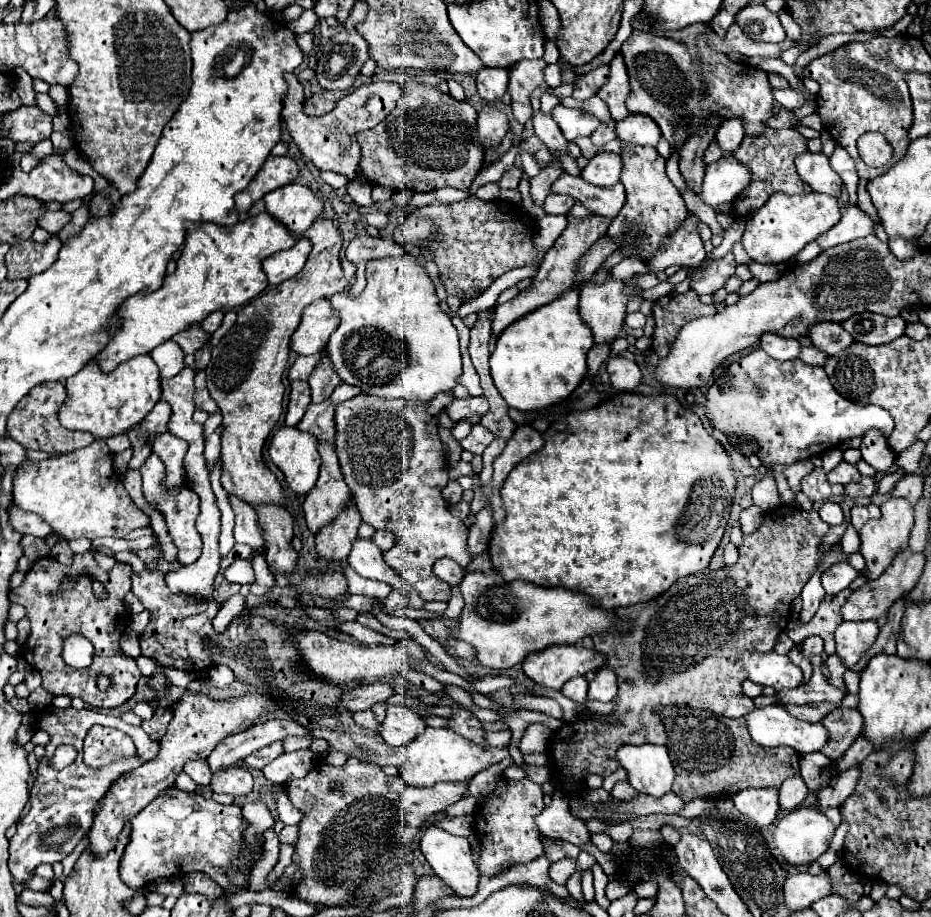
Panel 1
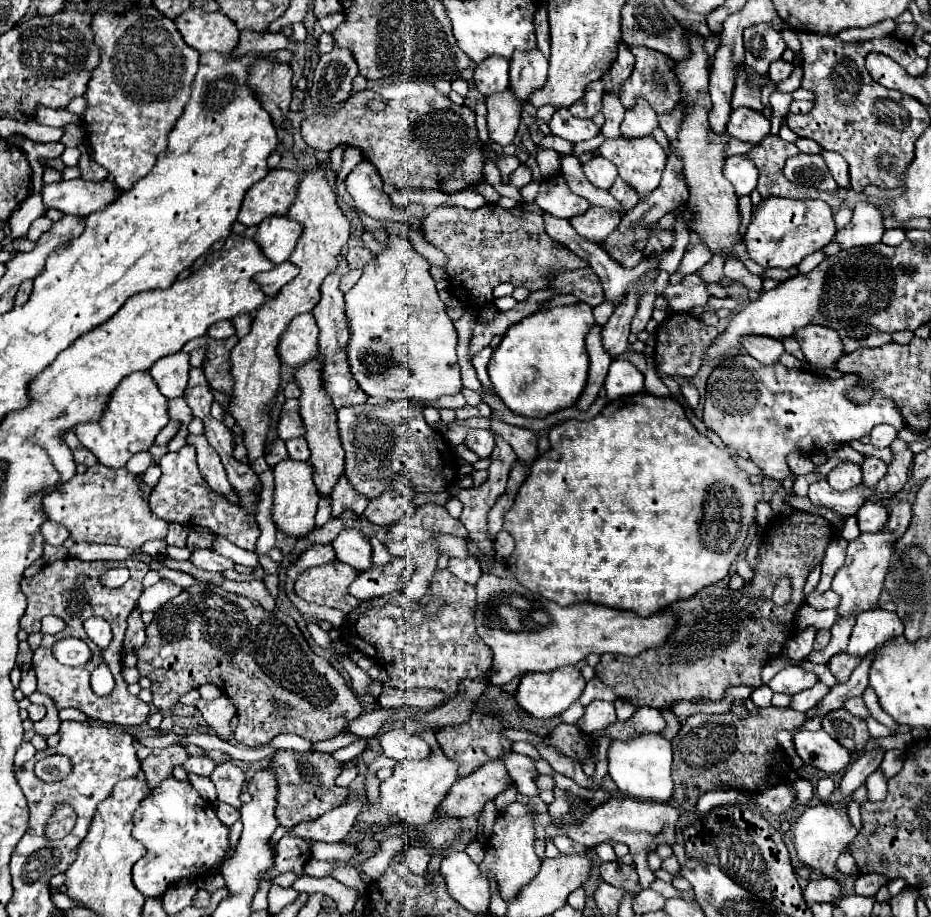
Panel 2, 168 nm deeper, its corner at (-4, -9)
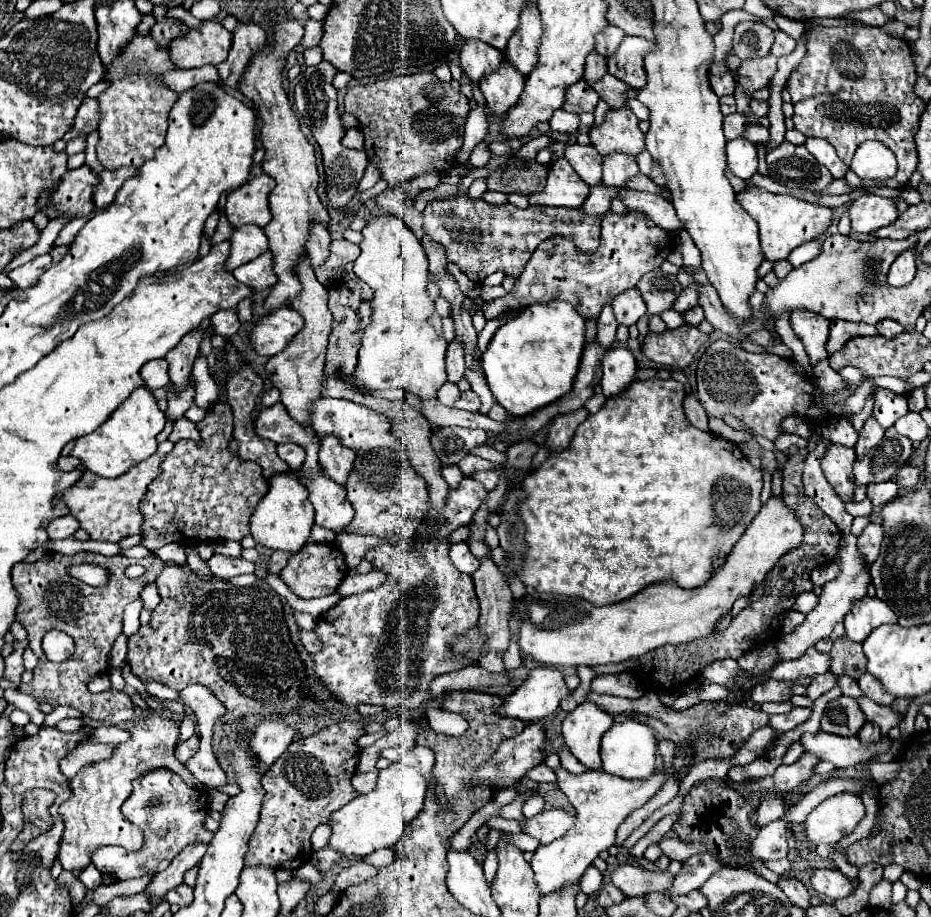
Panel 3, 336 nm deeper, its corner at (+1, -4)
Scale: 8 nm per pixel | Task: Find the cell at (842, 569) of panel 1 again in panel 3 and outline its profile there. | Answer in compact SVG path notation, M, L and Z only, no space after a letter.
M800 593L800 595L796 597L796 603L794 603L792 609L808 615L808 613L816 607L816 603L818 603L818 597L816 597L814 593Z

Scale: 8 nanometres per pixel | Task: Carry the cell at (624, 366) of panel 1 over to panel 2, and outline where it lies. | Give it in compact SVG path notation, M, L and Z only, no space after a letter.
M615 360L609 368L609 374L605 380L605 390L607 390L609 400L639 394L641 390L645 390L643 374L631 362Z

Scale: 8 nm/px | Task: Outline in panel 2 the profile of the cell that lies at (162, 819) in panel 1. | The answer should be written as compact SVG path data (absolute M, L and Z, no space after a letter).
M175 778L165 780L141 802L133 828L133 838L147 848L147 854L133 866L133 882L141 894L161 896L173 882L183 878L199 882L205 874L219 870L229 852L229 826L211 808L193 786Z

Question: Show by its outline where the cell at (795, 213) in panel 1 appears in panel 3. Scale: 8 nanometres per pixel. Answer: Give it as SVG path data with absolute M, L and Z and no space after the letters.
M748 185L744 191L736 193L736 201L758 223L762 253L768 261L786 259L792 253L792 249L796 249L798 245L824 235L828 231L828 227L832 225L832 221L834 221L832 209L800 201L792 195L770 193L770 191L760 189L760 187L750 187Z

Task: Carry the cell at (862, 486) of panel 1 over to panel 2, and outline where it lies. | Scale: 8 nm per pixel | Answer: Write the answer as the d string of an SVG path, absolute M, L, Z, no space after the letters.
M867 456L861 468L863 468L863 484L865 484L867 488L871 488L871 490L875 490L877 482L879 482L879 480L885 476L885 472L887 472L887 464L885 464L883 460L875 458L875 456Z

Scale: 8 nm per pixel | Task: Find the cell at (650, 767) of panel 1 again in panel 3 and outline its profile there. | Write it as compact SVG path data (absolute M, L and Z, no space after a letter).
M632 719L622 723L612 723L612 727L602 735L602 745L600 745L602 769L610 775L624 779L648 779L656 769L656 745L658 739L654 737L650 727Z

